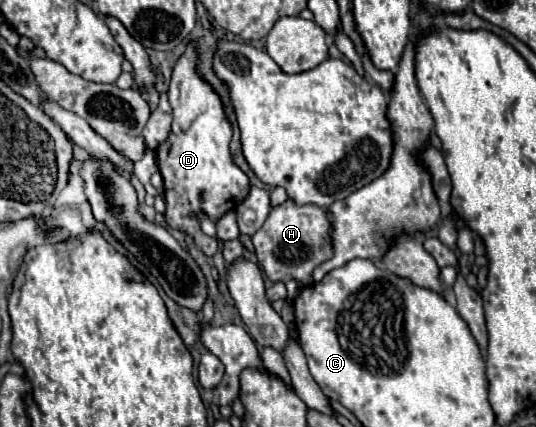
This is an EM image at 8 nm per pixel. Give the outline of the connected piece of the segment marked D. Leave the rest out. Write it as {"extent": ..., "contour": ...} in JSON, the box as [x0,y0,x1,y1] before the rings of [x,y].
{"extent":[155,42,249,256],"contour":[[[189,42],[173,68],[169,102],[173,108],[173,128],[169,138],[155,150],[159,172],[165,182],[165,220],[169,226],[191,234],[207,256],[217,252],[215,238],[201,232],[197,214],[205,212],[213,222],[229,208],[239,206],[249,194],[249,176],[233,162],[229,142],[233,136],[231,122],[227,120],[225,106],[213,86],[197,72],[197,42]]]}

